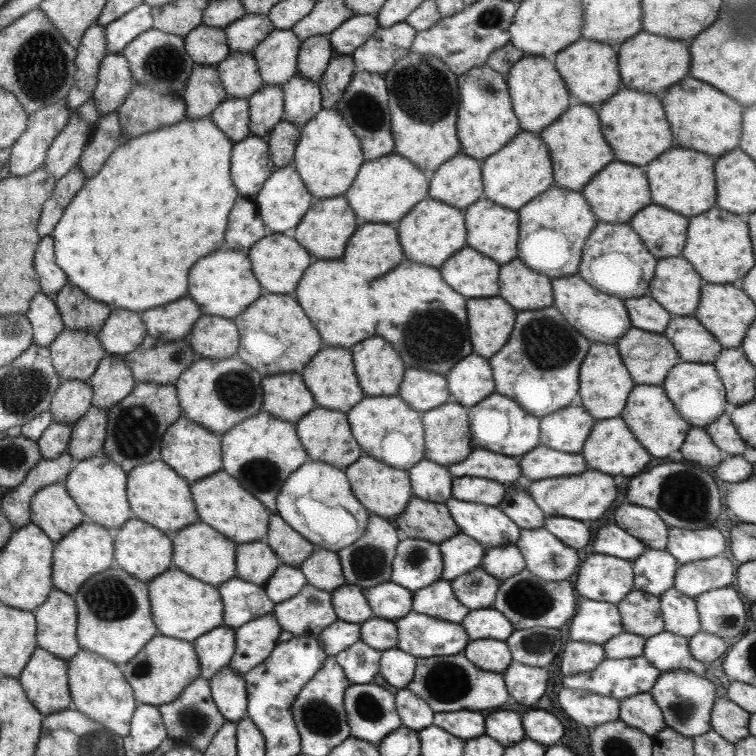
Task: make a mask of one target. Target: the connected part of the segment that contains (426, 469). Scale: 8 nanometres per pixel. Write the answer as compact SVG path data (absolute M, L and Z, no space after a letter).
M423 458L408 469L407 474L413 496L434 503L451 498L453 477L446 467Z

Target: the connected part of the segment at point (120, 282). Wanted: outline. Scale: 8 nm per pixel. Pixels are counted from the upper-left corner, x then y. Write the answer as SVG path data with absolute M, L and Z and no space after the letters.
M210 117L193 120L183 118L175 124L149 131L132 139L126 139L121 146L113 150L113 153L105 159L99 172L90 179L86 179L81 189L74 194L73 202L65 207L65 212L54 226L50 237L53 239L55 264L65 273L67 280L77 286L78 289L81 289L81 292L111 308L125 308L125 310L141 312L141 310L147 310L147 308L152 309L173 302L177 298L181 298L181 296L185 297L189 266L193 266L193 262L197 258L201 258L205 254L211 254L213 250L221 248L223 232L225 232L225 224L227 224L227 214L229 214L229 208L233 206L235 199L238 197L229 174L231 147L232 142L225 137L225 133L222 133L221 129L215 126Z

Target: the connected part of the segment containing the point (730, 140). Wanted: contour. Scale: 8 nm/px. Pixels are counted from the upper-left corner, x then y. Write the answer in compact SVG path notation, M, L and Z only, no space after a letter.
M682 78L677 84L668 88L661 94L663 98L663 110L667 116L667 122L671 126L675 142L683 148L693 148L697 152L703 152L711 158L723 155L737 148L741 134L742 109L737 102L733 102L729 96L721 93L720 90L691 78Z

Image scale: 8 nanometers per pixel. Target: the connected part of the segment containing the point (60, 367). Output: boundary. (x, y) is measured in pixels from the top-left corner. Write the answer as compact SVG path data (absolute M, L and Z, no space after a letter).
M63 330L48 347L55 373L61 379L88 383L105 354L99 339L84 330Z

